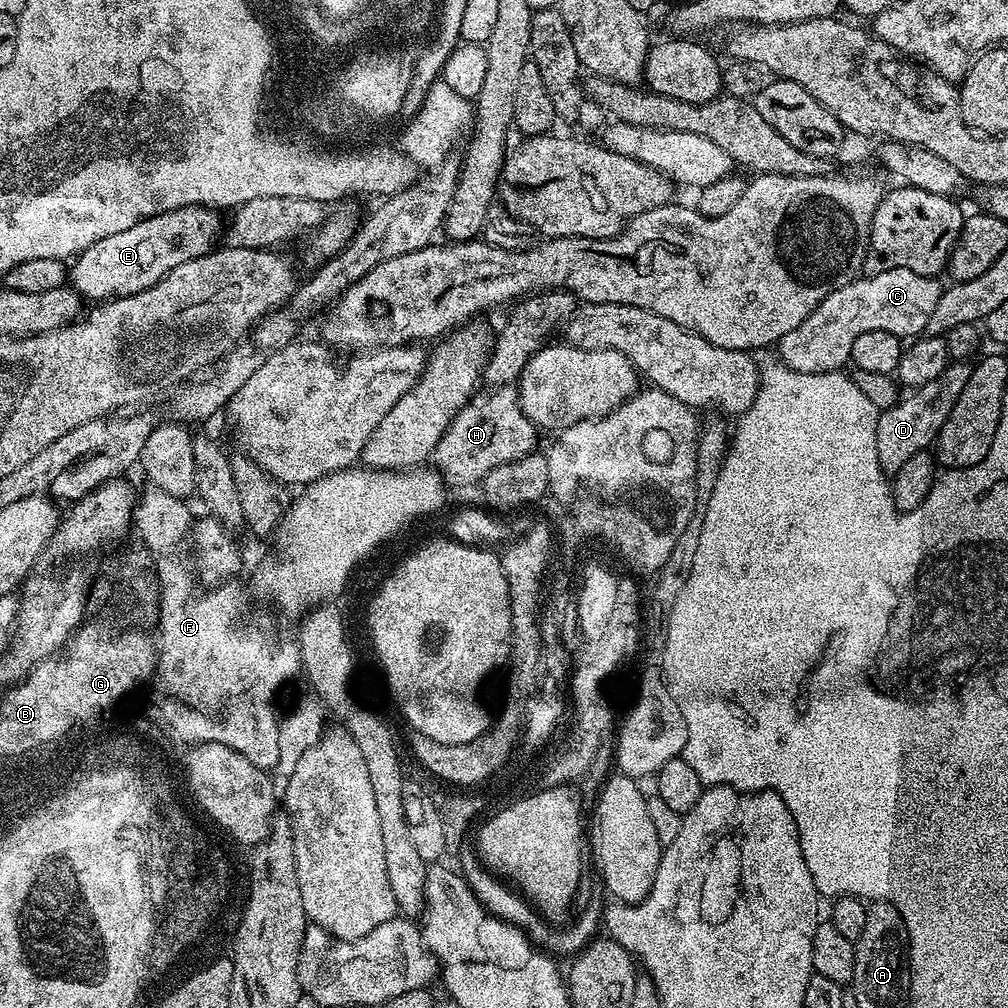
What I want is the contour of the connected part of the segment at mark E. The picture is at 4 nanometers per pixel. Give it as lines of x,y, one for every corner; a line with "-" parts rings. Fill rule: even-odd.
179,208
140,220
122,234
110,234
102,242
94,242
70,264
70,287
85,301
107,302
130,294
138,294
154,286
174,266
202,258
213,251
216,235
221,235
221,213
211,208

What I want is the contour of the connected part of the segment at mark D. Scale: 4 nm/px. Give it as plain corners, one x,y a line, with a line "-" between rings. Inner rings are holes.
968,362
949,363
938,378
909,391
894,406
881,411
876,427
876,445
878,462
885,474
897,472
902,462
908,461
914,454
929,451
935,445
936,435
942,430
950,410
954,410
954,402
958,402
958,394
962,394
972,370
973,365

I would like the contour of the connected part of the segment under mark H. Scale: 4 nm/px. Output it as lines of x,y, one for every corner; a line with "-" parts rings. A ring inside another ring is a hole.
493,387
489,396
473,395
465,408
450,422
442,434
430,460
435,471
449,485
479,485
490,470
523,456
533,455
538,429
526,418
520,408
519,393
515,387

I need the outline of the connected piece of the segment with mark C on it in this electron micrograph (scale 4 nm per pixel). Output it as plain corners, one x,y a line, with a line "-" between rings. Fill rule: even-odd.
901,268
886,270
877,276
861,275
852,284
836,288
829,296
822,298
822,302
808,315
806,322
802,322
802,326
790,330
790,334
779,340
779,363
802,374
838,372
851,361
854,338
858,338
858,334
866,334
866,330
886,330
901,338
919,337
927,329
930,314
934,314
934,306
938,306
938,298
942,291
940,282
939,279
930,276
914,274
914,270

